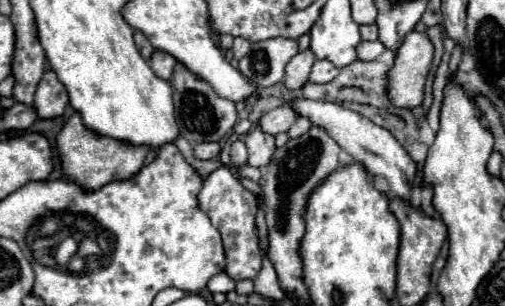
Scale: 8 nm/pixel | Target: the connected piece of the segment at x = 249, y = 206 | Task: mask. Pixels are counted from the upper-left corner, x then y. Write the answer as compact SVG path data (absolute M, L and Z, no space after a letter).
M219 167L203 181L203 189L199 193L199 209L211 219L211 223L219 229L223 237L225 255L227 255L225 273L229 273L235 281L255 279L255 275L261 269L257 227L255 227L255 215L257 215L255 195L249 189L245 189L227 167Z

